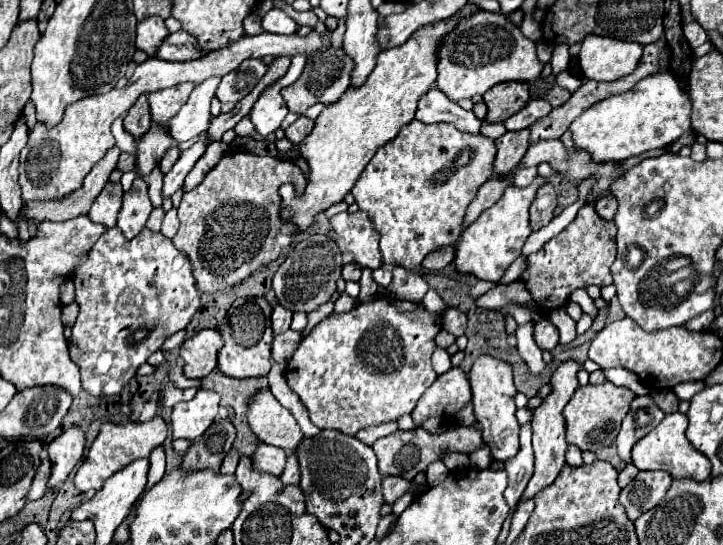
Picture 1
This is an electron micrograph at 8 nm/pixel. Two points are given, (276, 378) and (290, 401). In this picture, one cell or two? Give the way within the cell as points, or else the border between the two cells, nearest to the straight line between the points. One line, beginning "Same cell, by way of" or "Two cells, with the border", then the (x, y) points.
Same cell, by way of (278, 391)

